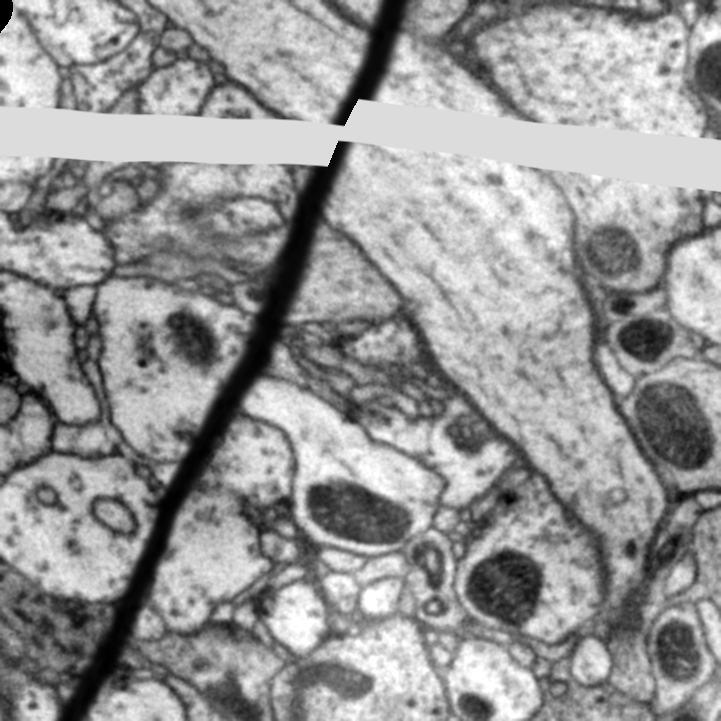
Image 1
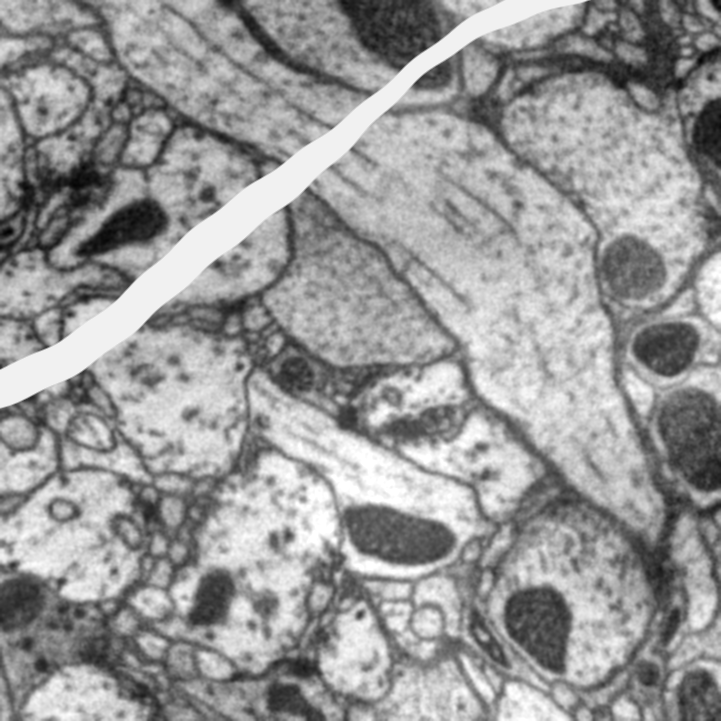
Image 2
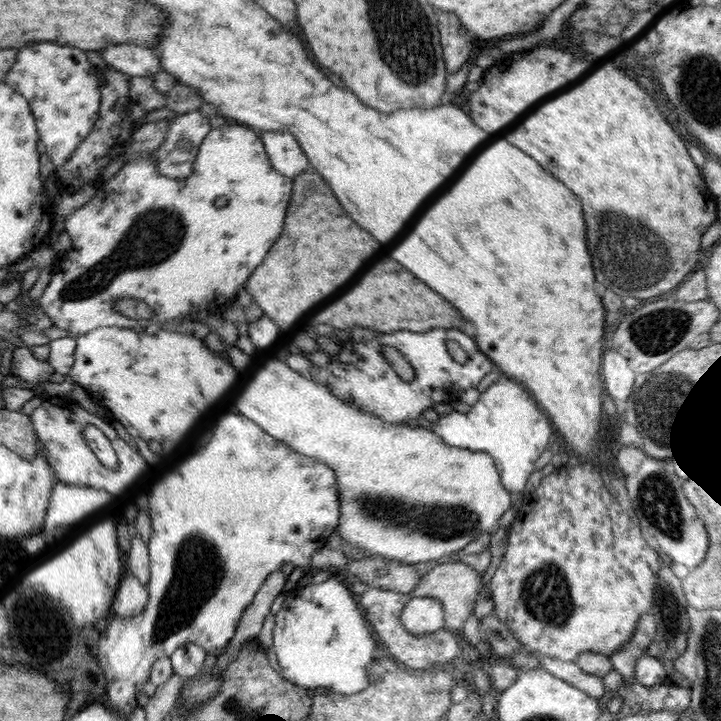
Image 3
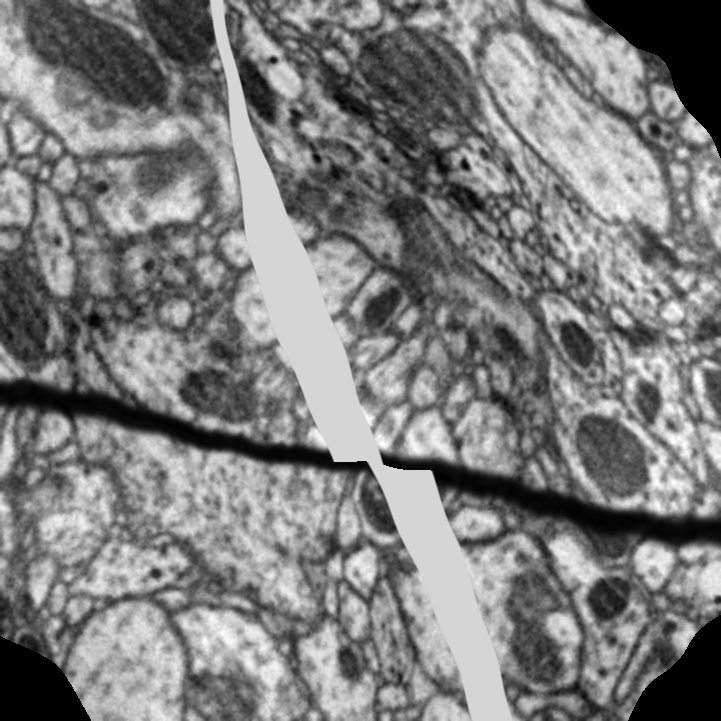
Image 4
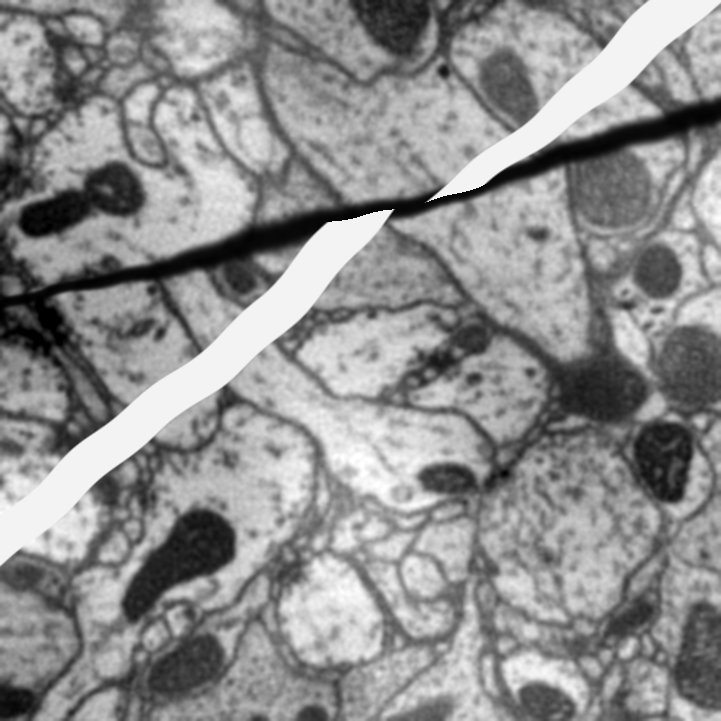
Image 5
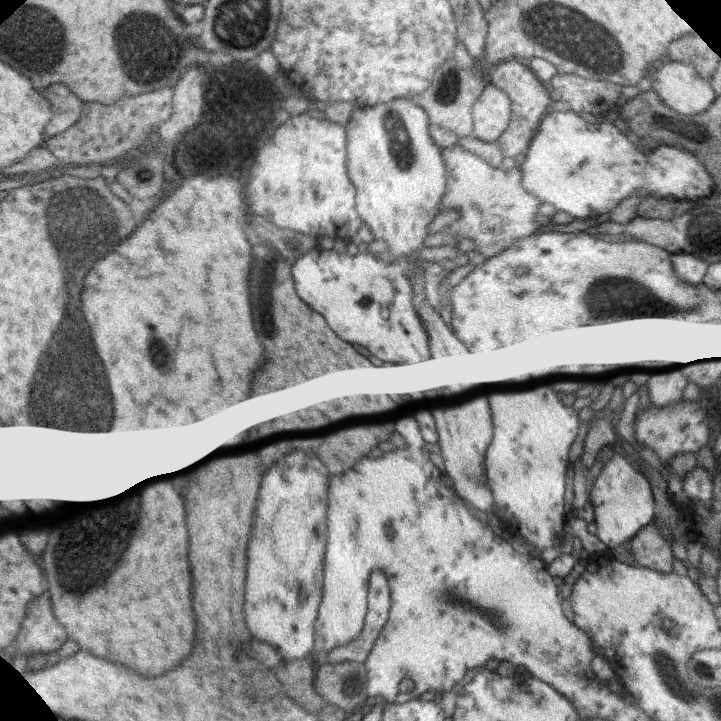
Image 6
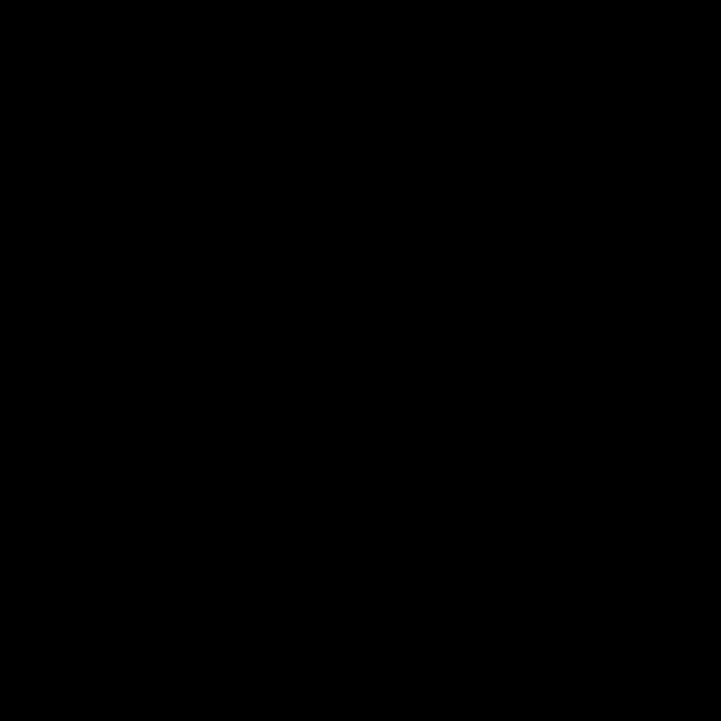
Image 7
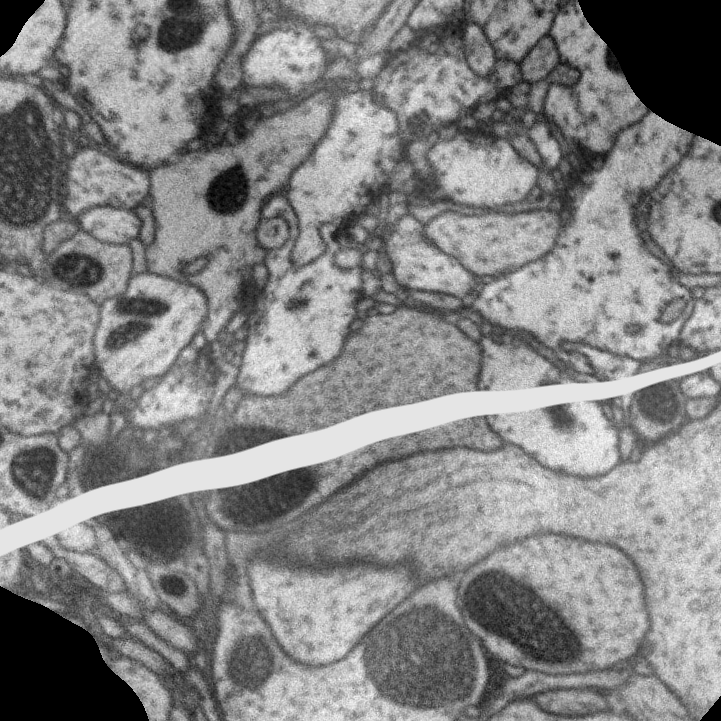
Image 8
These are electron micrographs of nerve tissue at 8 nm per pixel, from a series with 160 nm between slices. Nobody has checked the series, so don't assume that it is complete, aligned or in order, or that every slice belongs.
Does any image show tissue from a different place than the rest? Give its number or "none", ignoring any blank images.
4

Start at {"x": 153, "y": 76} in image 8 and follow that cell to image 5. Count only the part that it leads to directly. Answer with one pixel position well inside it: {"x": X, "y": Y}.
{"x": 327, "y": 612}

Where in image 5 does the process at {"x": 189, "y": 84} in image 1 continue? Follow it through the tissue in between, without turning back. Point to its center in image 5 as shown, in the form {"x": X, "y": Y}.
{"x": 146, "y": 146}

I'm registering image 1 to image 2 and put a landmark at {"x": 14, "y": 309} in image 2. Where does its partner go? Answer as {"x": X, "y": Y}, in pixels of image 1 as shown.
{"x": 43, "y": 284}

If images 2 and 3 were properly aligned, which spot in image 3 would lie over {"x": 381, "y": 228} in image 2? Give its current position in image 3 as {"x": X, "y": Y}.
{"x": 361, "y": 209}

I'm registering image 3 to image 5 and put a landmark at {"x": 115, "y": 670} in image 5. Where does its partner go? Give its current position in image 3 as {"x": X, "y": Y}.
{"x": 131, "y": 718}

